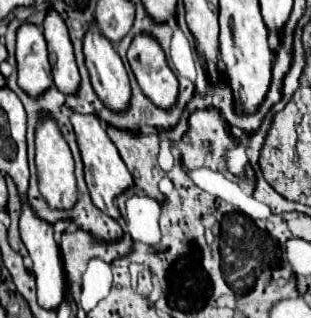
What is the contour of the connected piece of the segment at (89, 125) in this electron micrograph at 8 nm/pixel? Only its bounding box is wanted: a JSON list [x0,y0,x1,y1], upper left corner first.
[70,114,134,220]

